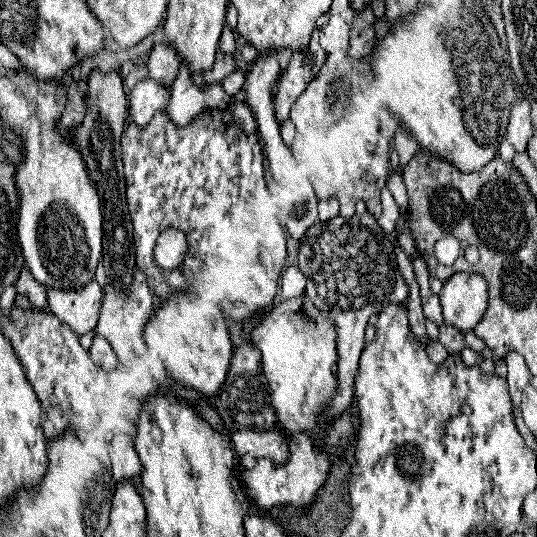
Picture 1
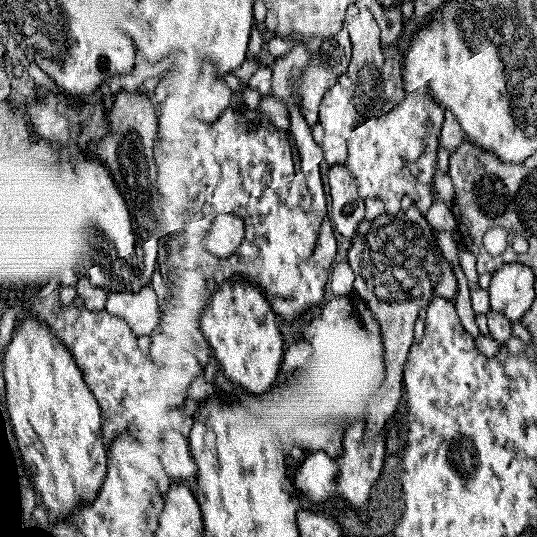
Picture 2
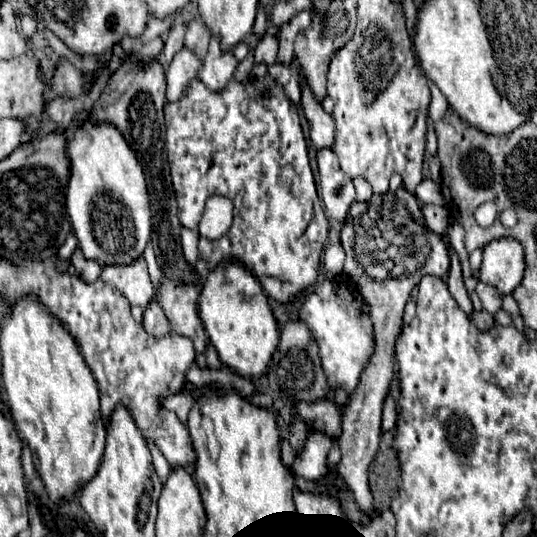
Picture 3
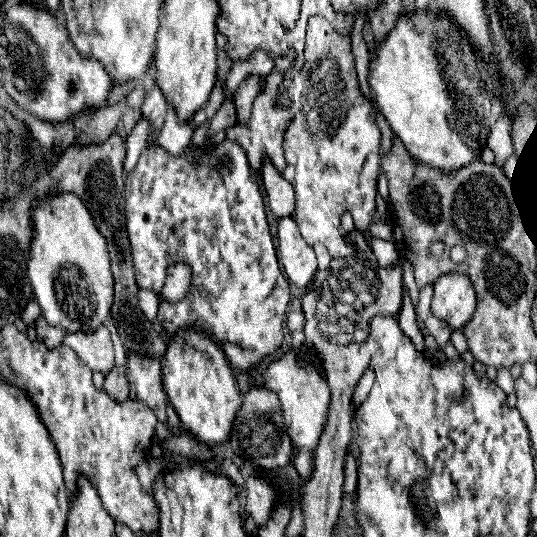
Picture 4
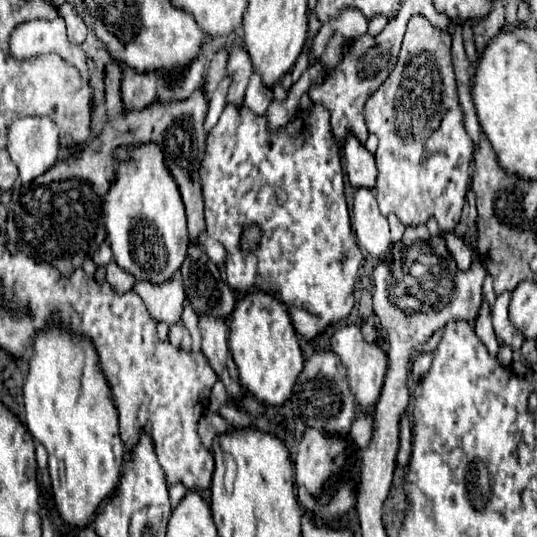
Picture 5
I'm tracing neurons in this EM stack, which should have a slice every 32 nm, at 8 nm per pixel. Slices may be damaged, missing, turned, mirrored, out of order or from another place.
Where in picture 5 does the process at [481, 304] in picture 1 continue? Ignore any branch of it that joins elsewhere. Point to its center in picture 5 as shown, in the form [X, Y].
[531, 305]

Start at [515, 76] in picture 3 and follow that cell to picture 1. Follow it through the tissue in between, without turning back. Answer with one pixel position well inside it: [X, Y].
[443, 74]

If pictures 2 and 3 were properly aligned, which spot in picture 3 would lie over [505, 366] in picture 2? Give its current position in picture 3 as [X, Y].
[500, 342]

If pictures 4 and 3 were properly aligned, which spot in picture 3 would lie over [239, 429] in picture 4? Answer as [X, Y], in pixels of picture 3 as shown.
[276, 362]

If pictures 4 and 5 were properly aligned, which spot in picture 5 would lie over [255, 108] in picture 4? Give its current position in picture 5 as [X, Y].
[344, 75]

